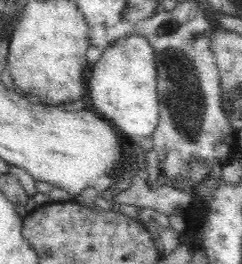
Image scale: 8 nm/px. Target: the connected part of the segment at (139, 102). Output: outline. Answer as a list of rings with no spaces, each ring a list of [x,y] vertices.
[[[127,35],[112,42],[87,71],[88,97],[94,112],[137,141],[152,136],[159,123],[159,95],[155,51],[148,38]]]

